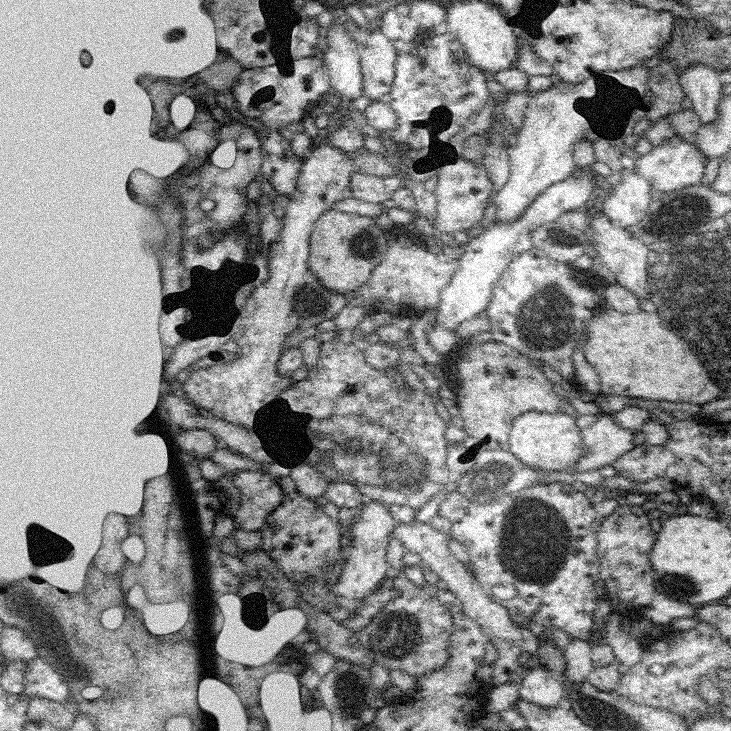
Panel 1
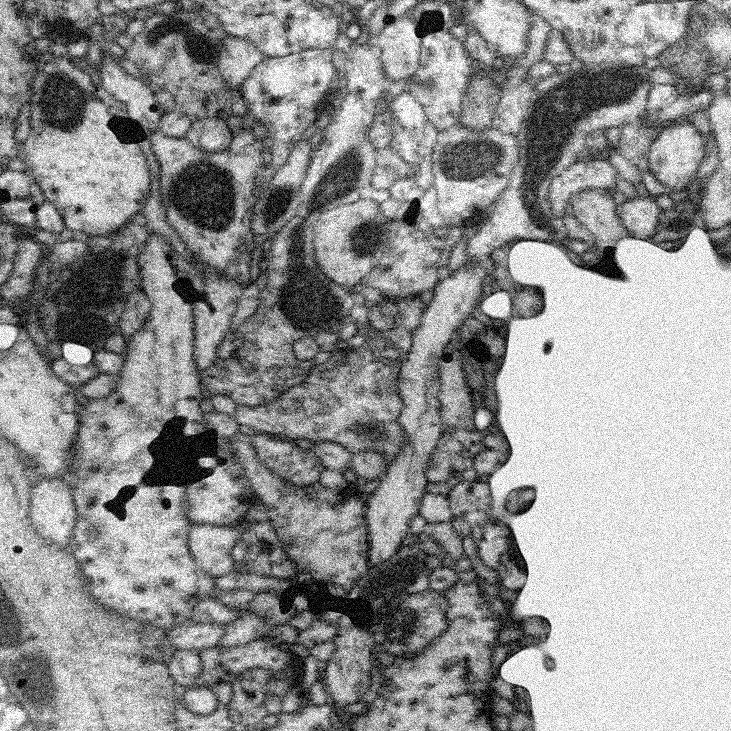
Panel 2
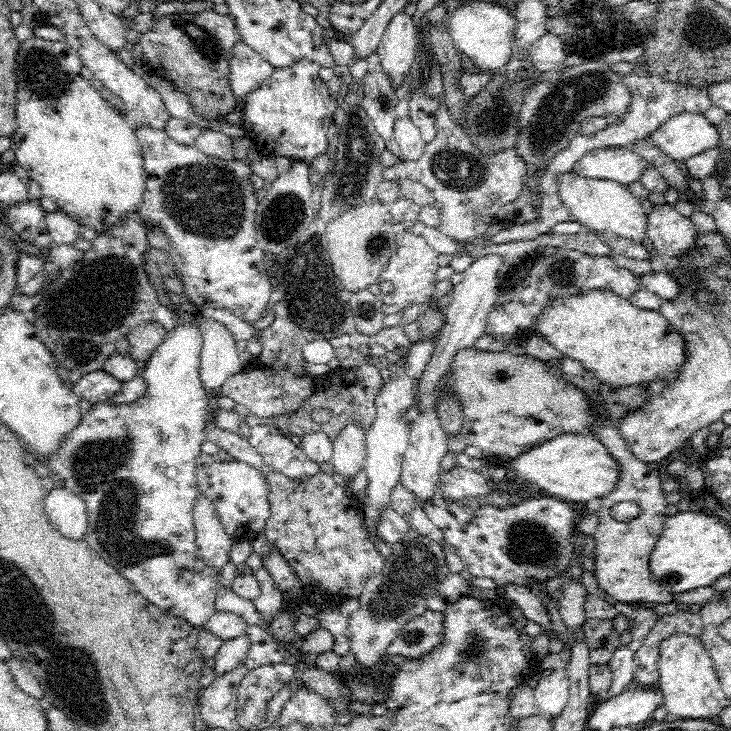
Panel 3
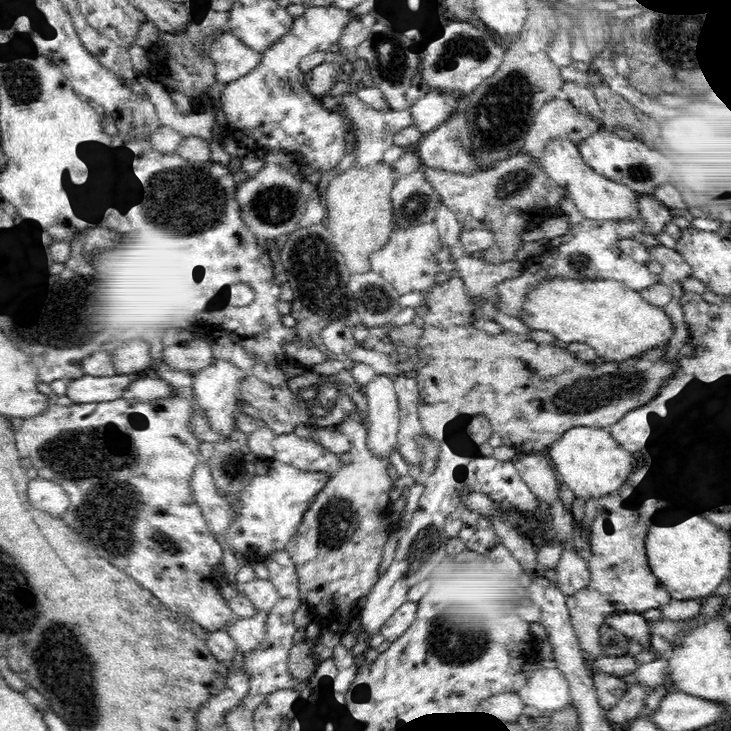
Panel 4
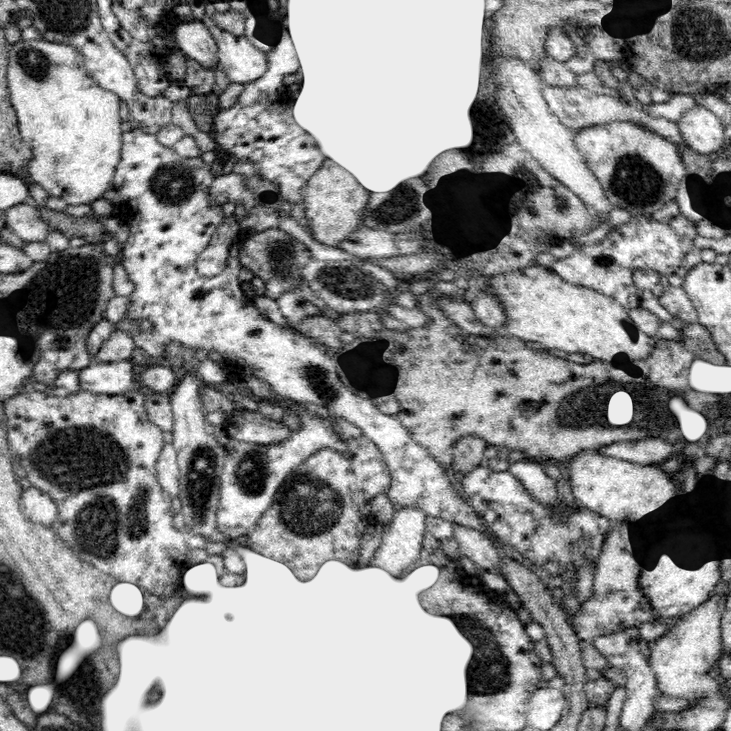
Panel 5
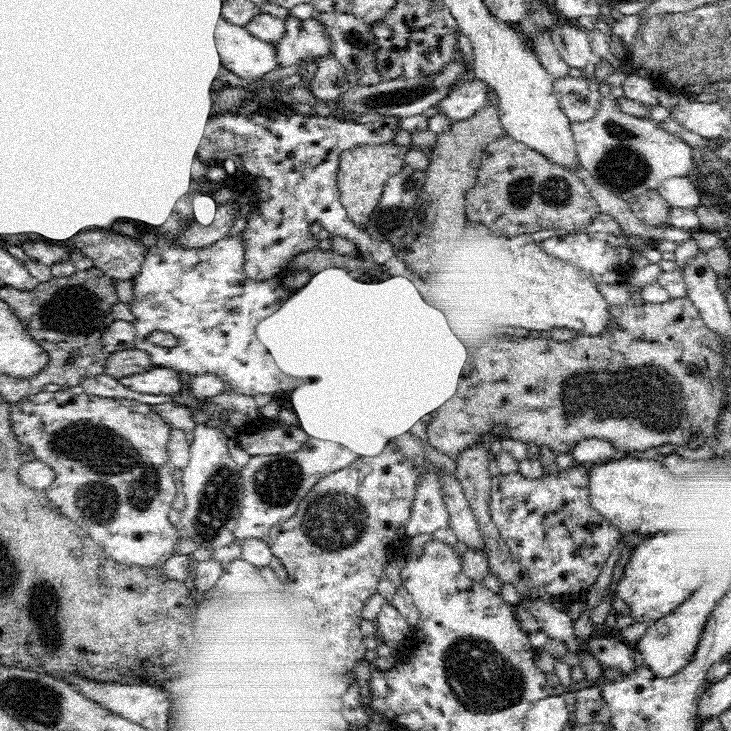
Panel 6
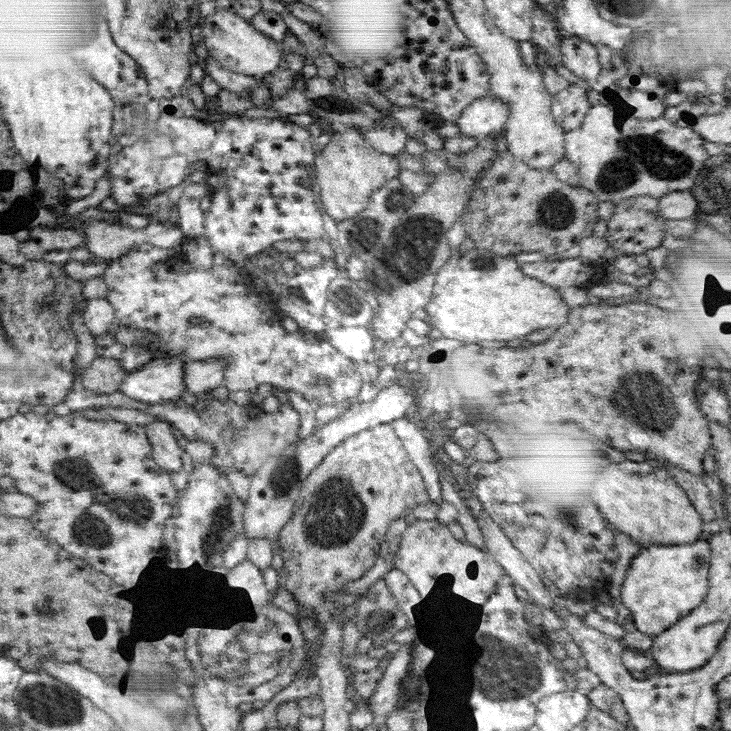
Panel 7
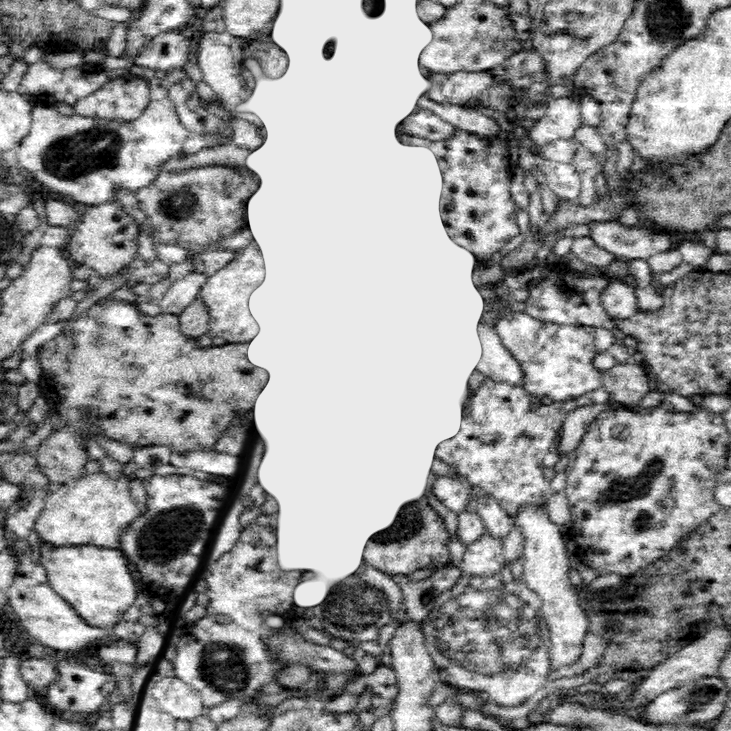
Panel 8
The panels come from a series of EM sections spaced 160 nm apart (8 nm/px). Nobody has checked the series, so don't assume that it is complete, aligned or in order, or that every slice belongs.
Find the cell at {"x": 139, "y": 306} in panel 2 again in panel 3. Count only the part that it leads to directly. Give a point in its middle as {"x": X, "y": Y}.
{"x": 144, "y": 340}

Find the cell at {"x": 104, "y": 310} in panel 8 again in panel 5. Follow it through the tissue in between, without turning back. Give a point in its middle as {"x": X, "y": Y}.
{"x": 548, "y": 407}

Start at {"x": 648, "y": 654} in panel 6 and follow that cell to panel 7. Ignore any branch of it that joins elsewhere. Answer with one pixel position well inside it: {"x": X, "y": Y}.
{"x": 693, "y": 642}

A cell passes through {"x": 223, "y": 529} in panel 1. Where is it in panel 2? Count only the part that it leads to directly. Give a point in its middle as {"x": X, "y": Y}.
{"x": 212, "y": 546}

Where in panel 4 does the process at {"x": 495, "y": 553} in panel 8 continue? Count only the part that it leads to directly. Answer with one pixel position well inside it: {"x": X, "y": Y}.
{"x": 248, "y": 633}

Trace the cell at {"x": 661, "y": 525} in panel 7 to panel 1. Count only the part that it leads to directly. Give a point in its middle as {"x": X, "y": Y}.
{"x": 546, "y": 442}

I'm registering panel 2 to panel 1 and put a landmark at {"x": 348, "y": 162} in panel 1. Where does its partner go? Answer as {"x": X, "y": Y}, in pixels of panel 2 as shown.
{"x": 357, "y": 156}

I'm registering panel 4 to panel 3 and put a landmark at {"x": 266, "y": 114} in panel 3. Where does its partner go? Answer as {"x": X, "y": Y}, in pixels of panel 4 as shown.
{"x": 250, "y": 105}

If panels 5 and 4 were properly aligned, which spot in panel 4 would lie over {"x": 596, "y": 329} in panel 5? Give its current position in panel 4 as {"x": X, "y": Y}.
{"x": 594, "y": 311}

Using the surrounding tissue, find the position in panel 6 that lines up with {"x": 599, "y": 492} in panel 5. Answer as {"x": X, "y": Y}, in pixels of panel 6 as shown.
{"x": 597, "y": 490}

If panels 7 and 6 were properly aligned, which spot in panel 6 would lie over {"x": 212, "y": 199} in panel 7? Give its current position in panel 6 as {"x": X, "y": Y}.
{"x": 228, "y": 209}

